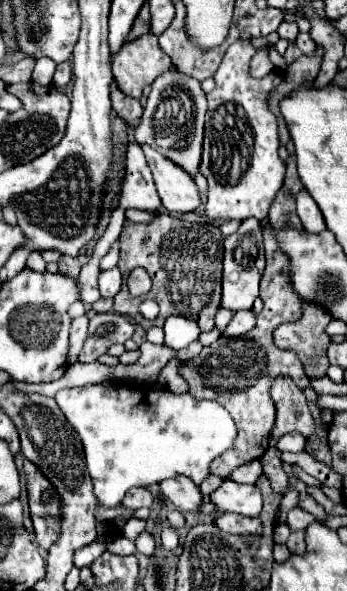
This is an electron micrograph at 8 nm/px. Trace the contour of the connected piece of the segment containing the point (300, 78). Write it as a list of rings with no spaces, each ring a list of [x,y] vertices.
[[[317,46],[315,54],[307,56],[307,54],[301,54],[293,64],[289,64],[289,68],[285,70],[285,80],[283,84],[271,94],[269,98],[269,106],[271,106],[271,112],[275,112],[277,120],[279,120],[279,138],[283,144],[289,142],[289,130],[287,130],[287,124],[281,116],[281,110],[279,110],[279,102],[287,96],[291,96],[299,86],[313,86],[313,80],[321,68],[321,60],[323,60],[323,48]]]

